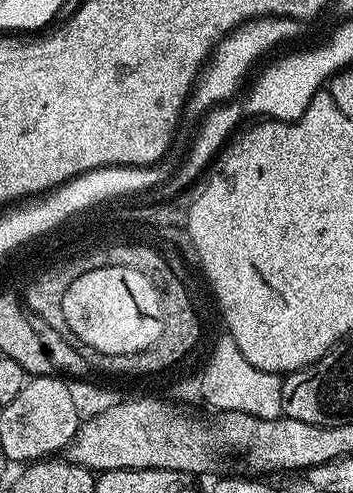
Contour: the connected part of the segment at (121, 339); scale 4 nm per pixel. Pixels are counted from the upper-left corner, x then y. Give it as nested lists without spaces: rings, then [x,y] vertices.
[[[91,270],[67,286],[62,308],[69,331],[87,346],[93,346],[107,355],[131,355],[145,351],[156,343],[163,330],[164,318],[156,286],[138,270]]]

